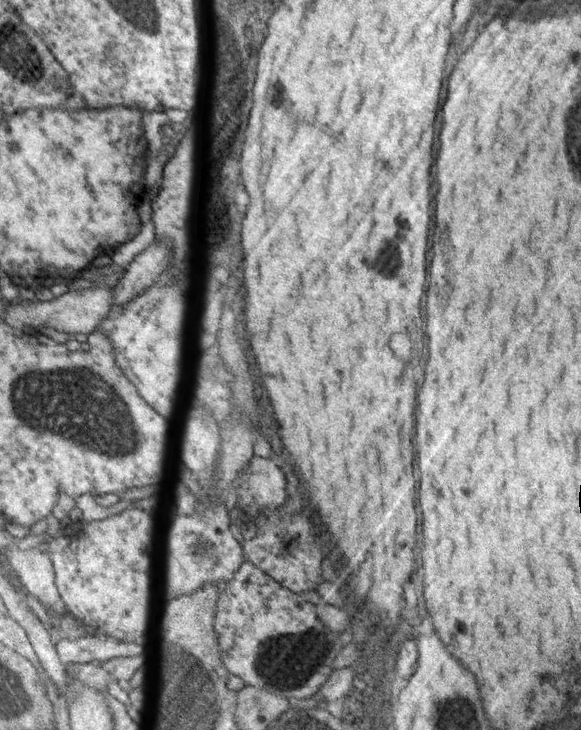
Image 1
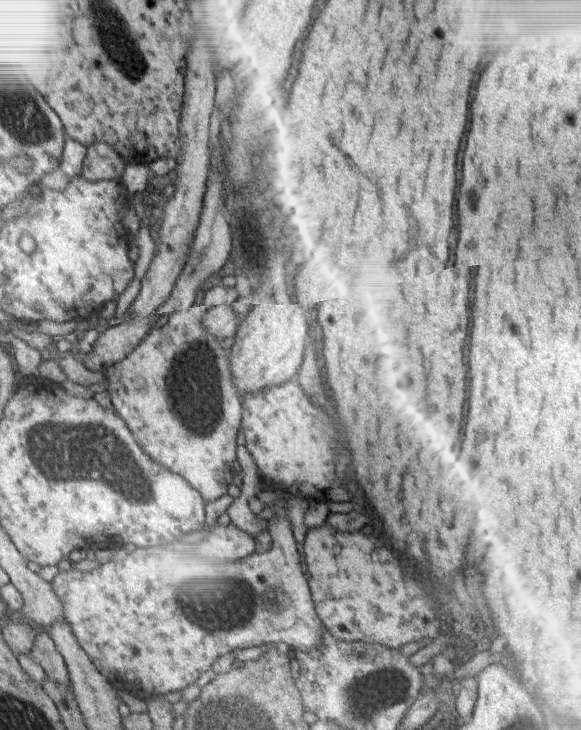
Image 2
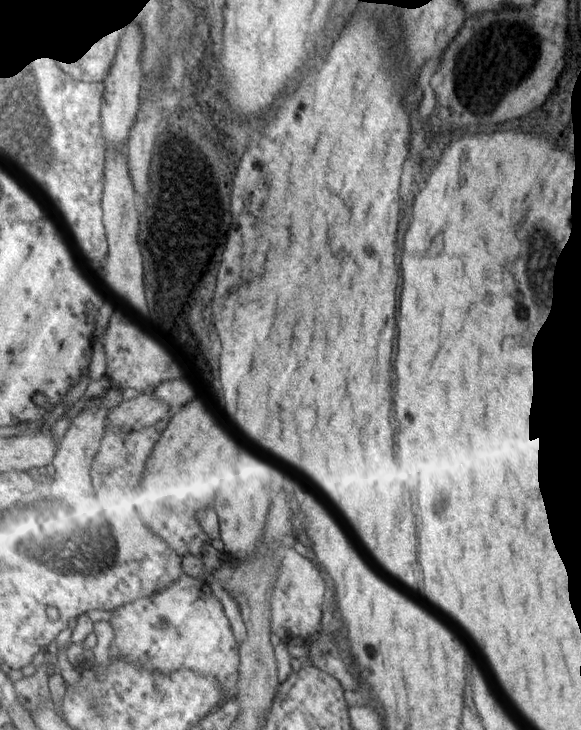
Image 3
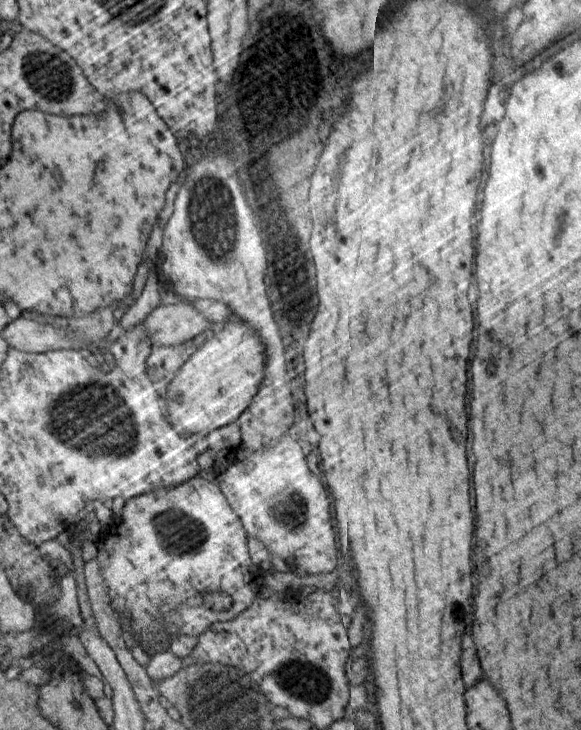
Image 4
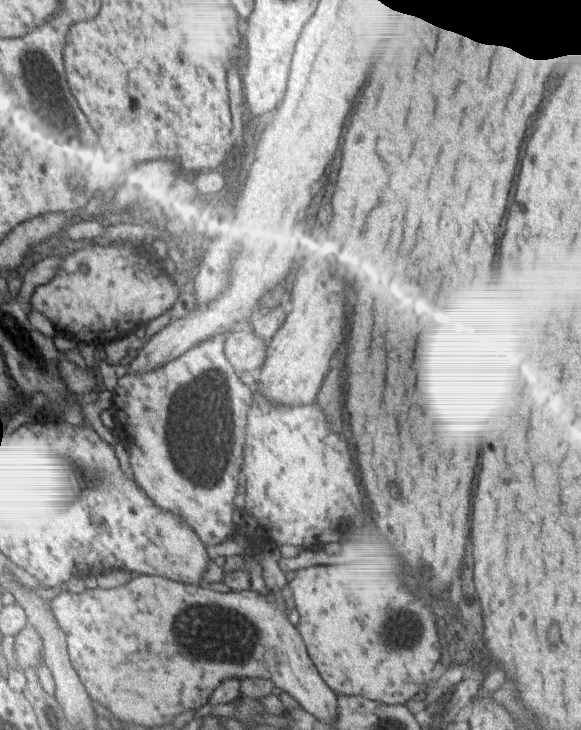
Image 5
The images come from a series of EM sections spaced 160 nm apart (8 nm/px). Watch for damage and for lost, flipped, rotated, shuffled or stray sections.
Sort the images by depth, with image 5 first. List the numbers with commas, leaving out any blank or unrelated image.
5, 2, 1, 3, 4

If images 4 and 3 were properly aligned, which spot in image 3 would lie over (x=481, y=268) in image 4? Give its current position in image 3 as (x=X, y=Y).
(x=399, y=397)

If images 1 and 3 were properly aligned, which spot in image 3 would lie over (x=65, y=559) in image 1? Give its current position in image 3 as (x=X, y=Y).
(x=64, y=687)

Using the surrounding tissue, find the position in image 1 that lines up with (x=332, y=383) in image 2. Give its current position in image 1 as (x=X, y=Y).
(x=268, y=335)

